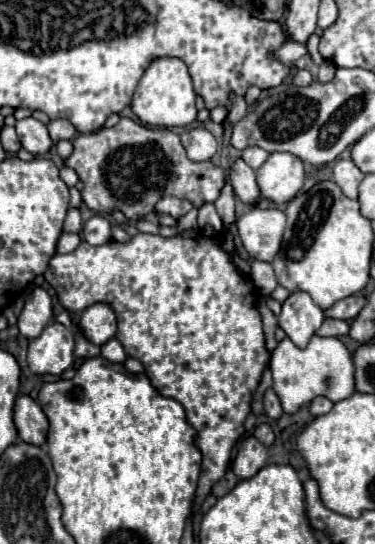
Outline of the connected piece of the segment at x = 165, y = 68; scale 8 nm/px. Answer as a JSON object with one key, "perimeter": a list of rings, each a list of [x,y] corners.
{"perimeter":[[[176,56],[156,58],[136,86],[132,110],[142,122],[150,124],[151,127],[174,128],[192,124],[198,118],[198,108],[188,66]]]}

